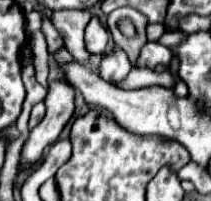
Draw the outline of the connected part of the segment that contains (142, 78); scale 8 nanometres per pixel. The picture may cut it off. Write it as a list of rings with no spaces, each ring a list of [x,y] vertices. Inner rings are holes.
[[[169,66],[163,72],[157,72],[153,68],[133,68],[121,88],[145,88],[145,86],[165,86],[165,88],[175,88],[177,76],[169,70]]]

